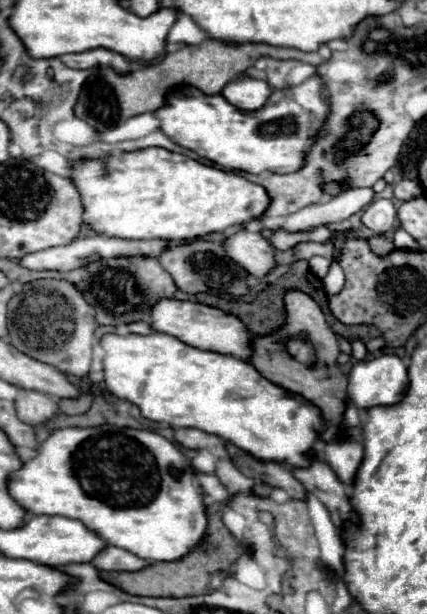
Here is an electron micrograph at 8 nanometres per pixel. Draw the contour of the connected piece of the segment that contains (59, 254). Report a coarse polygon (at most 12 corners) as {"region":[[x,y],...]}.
{"region":[[75,238],[67,246],[23,256],[31,270],[69,272],[91,258],[149,256],[165,240]]}

